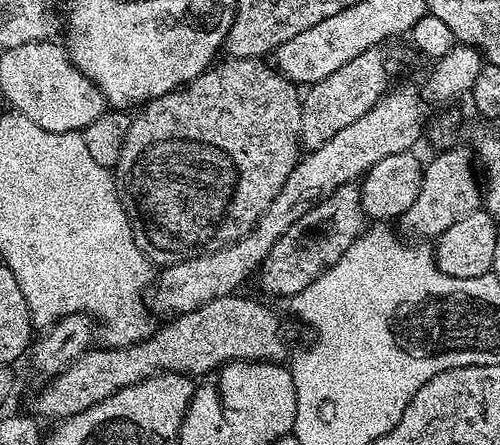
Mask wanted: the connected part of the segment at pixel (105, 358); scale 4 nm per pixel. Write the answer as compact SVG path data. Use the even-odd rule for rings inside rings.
M240 295L214 298L214 302L198 306L198 310L181 312L169 319L172 320L169 324L161 328L159 325L147 339L128 348L93 347L45 383L48 385L32 400L31 415L41 421L69 420L74 414L82 414L82 410L90 410L90 406L98 406L98 402L110 398L118 390L162 372L183 372L185 376L203 378L234 360L287 361L288 336L279 314Z

